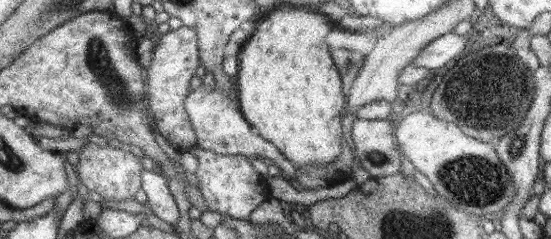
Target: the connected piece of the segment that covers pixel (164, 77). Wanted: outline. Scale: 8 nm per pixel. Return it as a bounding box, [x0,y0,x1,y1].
[145,25,199,153]

